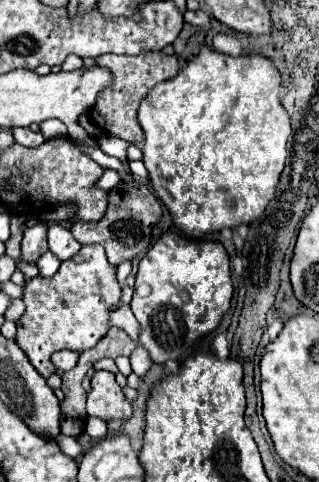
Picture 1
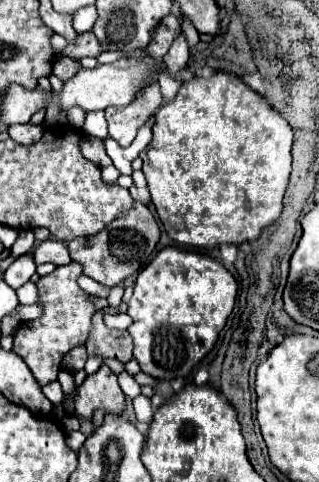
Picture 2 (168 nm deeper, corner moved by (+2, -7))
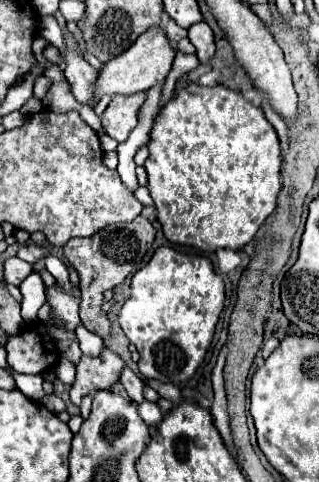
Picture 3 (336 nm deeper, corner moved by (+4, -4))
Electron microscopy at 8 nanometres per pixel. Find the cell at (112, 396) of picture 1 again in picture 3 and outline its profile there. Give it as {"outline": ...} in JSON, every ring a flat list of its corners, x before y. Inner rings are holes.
{"outline":[[107,348,99,358,83,356,77,364,75,384,71,386,71,402,79,406,83,396,93,396,99,390,111,390,119,382,125,366,127,364]]}

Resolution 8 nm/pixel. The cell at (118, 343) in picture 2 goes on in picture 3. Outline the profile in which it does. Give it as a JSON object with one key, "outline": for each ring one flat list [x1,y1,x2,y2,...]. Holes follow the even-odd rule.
{"outline":[[137,216,129,224,111,224,89,238,73,238,63,246,65,258,71,262,71,266,79,272,79,278,81,278,81,288,79,288,81,290,81,310,79,310,79,314,81,314,83,326,89,332,93,332,101,338,111,336,111,322,109,322,107,314,101,314,103,292,113,290,131,272,137,272,143,266,143,258,145,258,147,250,153,246,153,240,155,240,153,224,147,218]]}

